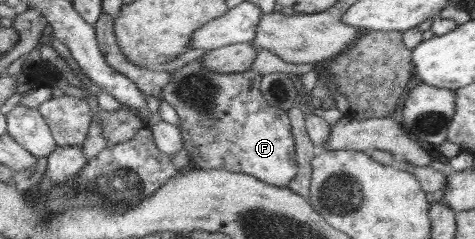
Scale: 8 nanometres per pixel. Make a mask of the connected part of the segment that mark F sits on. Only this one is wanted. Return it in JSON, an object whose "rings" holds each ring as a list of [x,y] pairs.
{"rings":[[[201,59],[193,60],[171,73],[169,83],[161,90],[166,100],[179,116],[184,149],[195,169],[223,169],[234,173],[253,175],[270,185],[287,187],[297,175],[297,160],[289,115],[286,110],[272,107],[260,91],[262,75],[255,71],[217,73],[203,65]]]}

